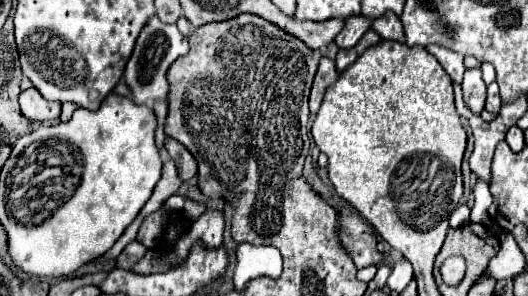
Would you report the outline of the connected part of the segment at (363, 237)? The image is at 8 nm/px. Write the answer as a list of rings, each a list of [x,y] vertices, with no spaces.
[[[347,210],[339,212],[339,220],[341,220],[339,238],[345,246],[345,250],[351,254],[355,266],[363,268],[369,264],[379,264],[383,256],[375,248],[377,242],[375,242],[371,228],[367,226],[367,222],[361,216],[347,214]]]

